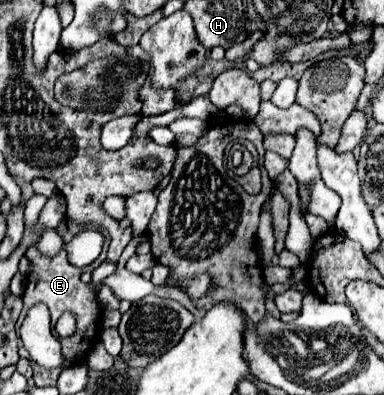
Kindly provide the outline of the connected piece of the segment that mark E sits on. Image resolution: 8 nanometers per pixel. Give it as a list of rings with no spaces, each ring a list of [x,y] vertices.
[[[31,246],[25,254],[31,262],[31,272],[27,274],[27,284],[25,284],[25,292],[23,292],[23,312],[16,323],[16,330],[19,328],[29,312],[29,308],[37,302],[43,302],[47,304],[51,316],[51,328],[55,336],[55,324],[57,318],[65,312],[65,310],[71,310],[75,316],[77,316],[77,332],[71,336],[71,338],[61,338],[57,336],[61,344],[61,350],[63,350],[63,358],[65,358],[65,364],[71,364],[77,360],[77,356],[85,356],[93,346],[95,346],[95,318],[97,318],[97,332],[99,332],[99,318],[101,318],[101,310],[99,310],[99,302],[97,302],[97,290],[95,288],[89,288],[87,284],[81,282],[81,274],[83,272],[93,272],[97,266],[101,266],[105,262],[105,256],[107,256],[107,248],[103,248],[101,256],[87,268],[77,268],[77,266],[71,266],[67,262],[67,252],[65,248],[59,250],[57,256],[45,256],[37,250],[37,246]]]

